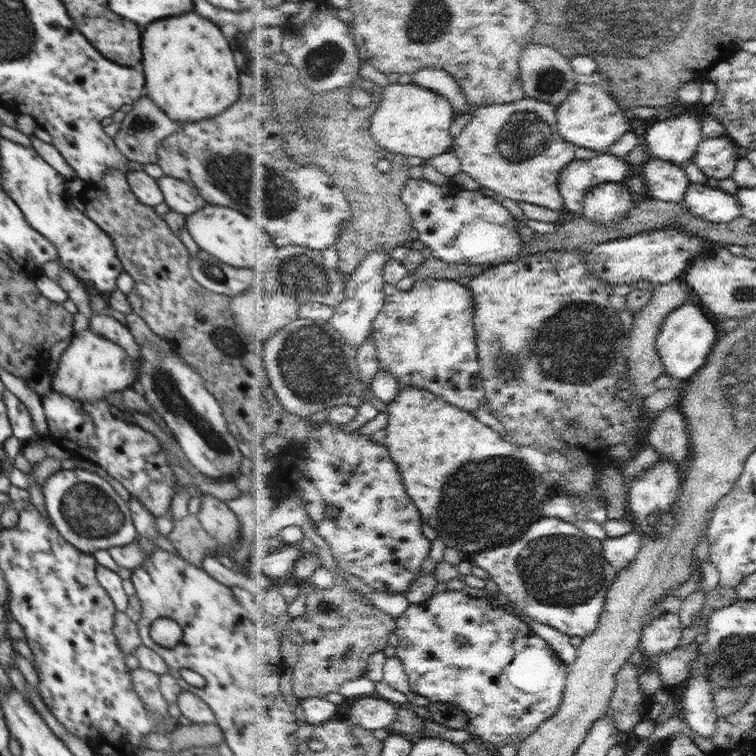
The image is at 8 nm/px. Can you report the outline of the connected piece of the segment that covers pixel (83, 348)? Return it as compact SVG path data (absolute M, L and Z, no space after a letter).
M89 328L73 333L70 344L62 353L56 367L55 374L51 376L53 391L86 403L106 399L111 392L122 392L136 382L136 369L130 355L114 341L92 332Z

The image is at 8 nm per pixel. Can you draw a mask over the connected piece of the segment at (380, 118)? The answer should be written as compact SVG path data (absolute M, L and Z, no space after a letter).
M392 81L384 89L384 101L372 117L371 130L384 148L397 154L431 160L454 149L452 124L455 119L455 106L445 94L416 82L401 84Z

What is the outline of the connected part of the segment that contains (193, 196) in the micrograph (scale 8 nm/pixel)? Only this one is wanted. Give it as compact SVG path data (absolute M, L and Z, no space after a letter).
M164 175L157 180L157 184L169 210L190 215L207 204L191 183Z

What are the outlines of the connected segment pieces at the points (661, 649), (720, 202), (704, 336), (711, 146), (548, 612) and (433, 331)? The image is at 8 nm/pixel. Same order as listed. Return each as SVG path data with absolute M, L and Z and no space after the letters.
M661 614L650 618L644 628L644 653L648 656L660 656L680 648L684 632L681 614Z
M694 183L688 189L683 203L698 218L713 223L732 222L743 212L735 194L729 194L719 187L711 187L704 183Z
M686 302L679 309L668 315L664 323L663 332L659 338L660 356L666 364L667 374L676 379L687 381L694 378L699 370L707 364L707 358L711 354L716 342L716 328L714 324L702 314L702 310L692 302Z
M727 135L721 138L704 138L694 162L709 178L729 178L740 155L740 146Z
M544 517L531 526L526 536L522 536L511 546L488 550L470 559L485 568L491 574L491 578L498 582L500 590L528 617L554 626L570 636L585 639L600 627L608 595L619 577L619 571L607 559L603 541L582 532L577 523L562 518Z
M426 260L421 263L411 274L414 278L414 283L410 290L398 290L397 283L393 285L393 294L386 295L386 304L384 309L377 318L376 326L374 329L374 340L376 340L376 346L380 352L379 358L381 360L381 368L386 368L390 372L394 372L394 376L400 380L405 386L418 386L418 388L424 388L424 390L432 390L441 397L446 398L448 402L460 406L462 410L468 410L468 412L476 412L480 408L485 408L491 412L490 408L490 397L488 397L488 391L484 384L483 366L480 362L479 354L479 331L476 330L476 322L474 322L474 298L472 298L472 292L470 292L470 284L460 283L459 281L452 280L438 280L438 278L426 278L424 272L422 272L422 266L426 264Z

